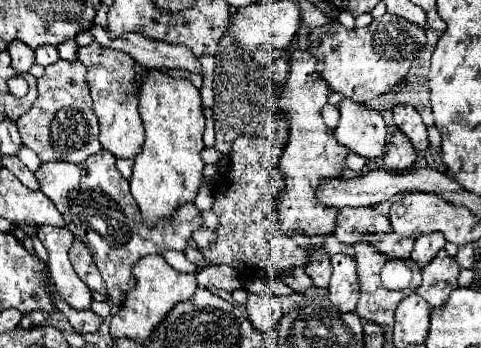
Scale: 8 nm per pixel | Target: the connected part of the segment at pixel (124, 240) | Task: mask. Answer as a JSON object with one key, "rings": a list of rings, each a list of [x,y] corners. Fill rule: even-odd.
{"rings":[[[22,144],[18,158],[30,170],[36,170],[34,176],[40,184],[40,190],[56,204],[66,226],[74,232],[74,238],[90,246],[94,262],[108,288],[106,300],[112,304],[122,304],[126,290],[134,286],[130,268],[134,262],[138,262],[138,258],[148,254],[162,254],[164,250],[184,250],[192,234],[202,224],[200,210],[192,202],[186,202],[186,206],[182,204],[178,210],[174,210],[174,218],[146,226],[142,212],[130,194],[128,180],[116,170],[116,156],[108,150],[100,150],[82,164],[70,164],[62,160],[40,164],[40,158],[36,158],[36,154]]]}

